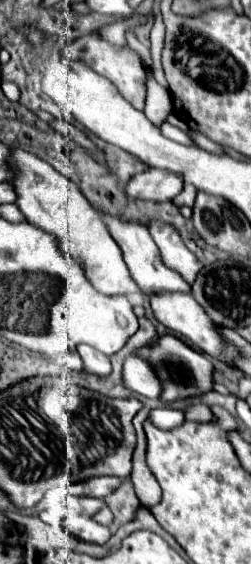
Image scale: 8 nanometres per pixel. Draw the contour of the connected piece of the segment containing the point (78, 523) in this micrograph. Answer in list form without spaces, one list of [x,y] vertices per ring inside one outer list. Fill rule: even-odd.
[[[70,516],[64,520],[64,528],[84,540],[84,542],[90,542],[90,544],[106,544],[110,540],[110,530],[98,522],[94,522],[92,518],[86,518],[86,516]]]

